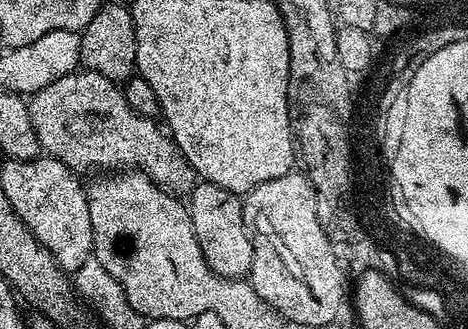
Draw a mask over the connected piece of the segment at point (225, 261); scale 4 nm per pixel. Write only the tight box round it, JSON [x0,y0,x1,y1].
[188,181,254,279]

